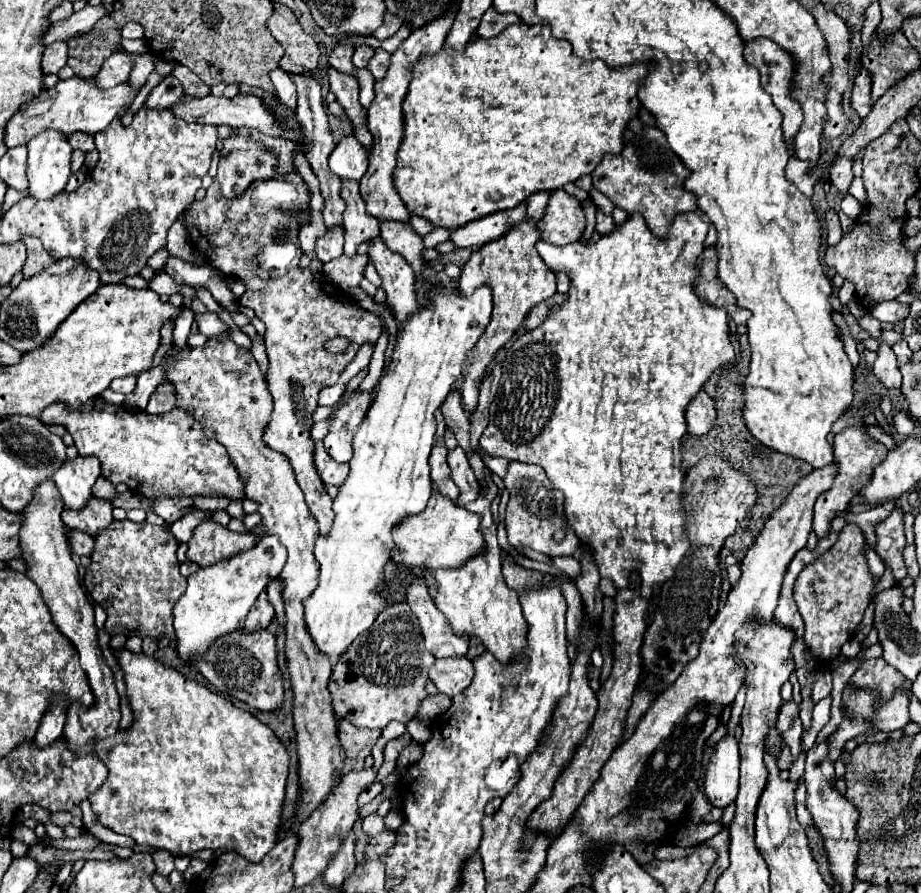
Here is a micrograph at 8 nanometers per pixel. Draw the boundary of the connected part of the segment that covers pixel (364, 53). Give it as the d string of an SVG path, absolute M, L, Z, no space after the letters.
M356 44L354 56L352 56L352 64L356 68L366 68L368 62L370 62L370 58L372 58L372 52L374 52L374 48L370 48L366 44Z

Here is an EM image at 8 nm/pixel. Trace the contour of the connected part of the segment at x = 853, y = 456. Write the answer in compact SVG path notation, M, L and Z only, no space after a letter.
M864 426L862 428L846 428L844 432L834 436L834 462L838 464L838 472L836 472L832 488L822 492L814 504L812 530L818 538L826 538L830 534L832 520L838 516L838 512L844 512L848 508L848 504L852 502L852 498L868 484L876 464L880 464L886 454L888 454L888 448L884 444L876 442L874 438L870 438L864 432Z

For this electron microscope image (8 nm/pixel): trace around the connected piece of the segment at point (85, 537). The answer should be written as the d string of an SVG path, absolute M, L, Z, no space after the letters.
M70 530L68 540L72 544L72 552L76 552L78 556L90 556L92 546L94 546L94 538L90 534L80 532L80 530Z

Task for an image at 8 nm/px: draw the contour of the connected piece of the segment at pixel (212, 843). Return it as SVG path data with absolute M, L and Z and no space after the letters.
M126 648L114 650L114 656L116 656L122 672L124 672L126 698L128 698L130 708L134 712L134 720L132 720L130 728L118 730L118 734L114 734L112 738L96 740L94 752L98 754L98 758L108 768L106 784L102 784L94 794L88 796L88 800L92 804L92 812L96 814L96 820L102 826L114 830L116 834L130 836L138 844L148 844L152 848L166 850L172 856L192 856L198 850L232 848L234 852L242 854L250 862L262 860L264 854L276 844L276 834L278 834L278 828L280 828L280 812L282 812L282 802L284 802L284 786L286 786L286 778L288 778L288 752L282 746L282 742L276 738L276 734L266 724L262 724L260 720L256 720L250 712L244 712L244 710L236 708L234 704L230 704L228 700L224 700L216 692L208 690L206 686L202 686L202 684L198 684L198 682L182 676L172 666L160 664L158 660L154 660L154 658L146 656L146 654L134 654L134 652L126 650Z

